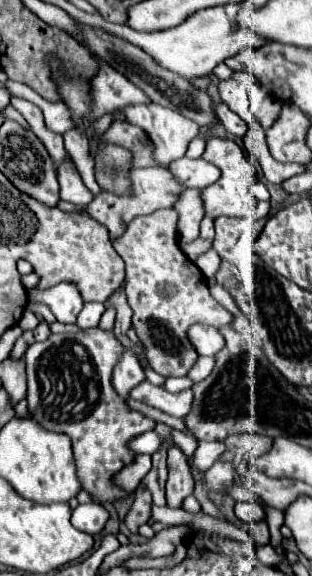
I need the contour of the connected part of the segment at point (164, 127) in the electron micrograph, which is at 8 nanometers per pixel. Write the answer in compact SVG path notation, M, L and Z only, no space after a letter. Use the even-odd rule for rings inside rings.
M132 105L122 109L128 123L146 131L154 145L152 157L160 167L168 167L174 159L184 157L188 143L198 135L198 125L180 113L162 105Z

